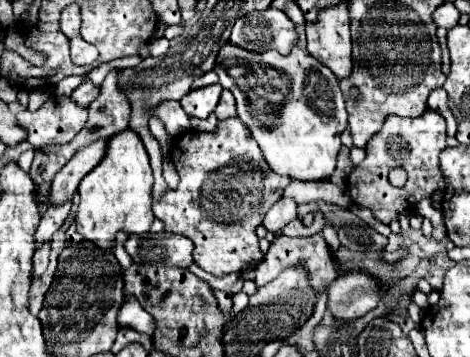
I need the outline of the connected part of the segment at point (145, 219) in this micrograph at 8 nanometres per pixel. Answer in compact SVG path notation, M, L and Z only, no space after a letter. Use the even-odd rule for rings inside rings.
M128 128L128 130L112 136L110 138L110 154L106 154L106 158L102 160L102 166L98 166L98 170L92 170L90 174L86 174L86 178L78 186L78 194L80 194L80 206L76 212L78 234L82 234L84 240L90 240L92 244L96 244L102 250L112 250L114 240L116 240L116 232L120 232L120 230L126 234L150 232L150 226L154 220L154 212L150 208L152 184L154 184L154 178L152 178L150 160L148 160L148 154L144 150L142 140L134 134L134 130Z

